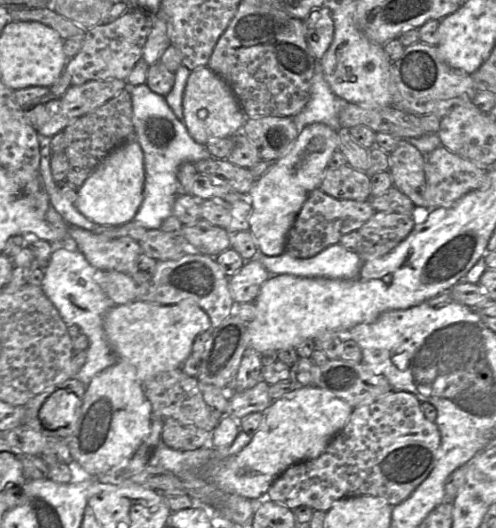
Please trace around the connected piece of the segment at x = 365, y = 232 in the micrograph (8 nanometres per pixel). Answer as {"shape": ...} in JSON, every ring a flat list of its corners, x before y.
{"shape":[[375,212,359,229,355,251,363,262,389,254,413,231,416,223,411,215]]}

